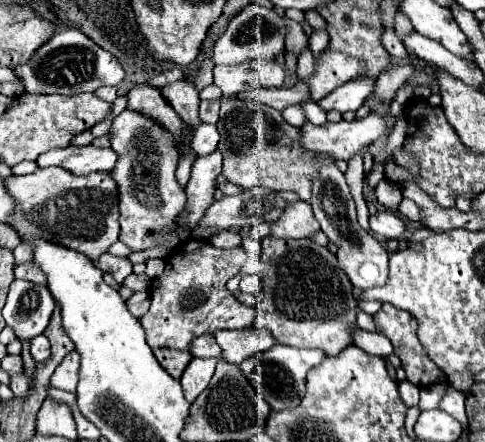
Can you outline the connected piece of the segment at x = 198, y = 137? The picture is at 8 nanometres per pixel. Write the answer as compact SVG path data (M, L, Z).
M200 124L196 128L192 148L196 150L198 156L206 156L206 154L212 154L216 150L218 140L220 140L220 134L218 134L216 124Z

